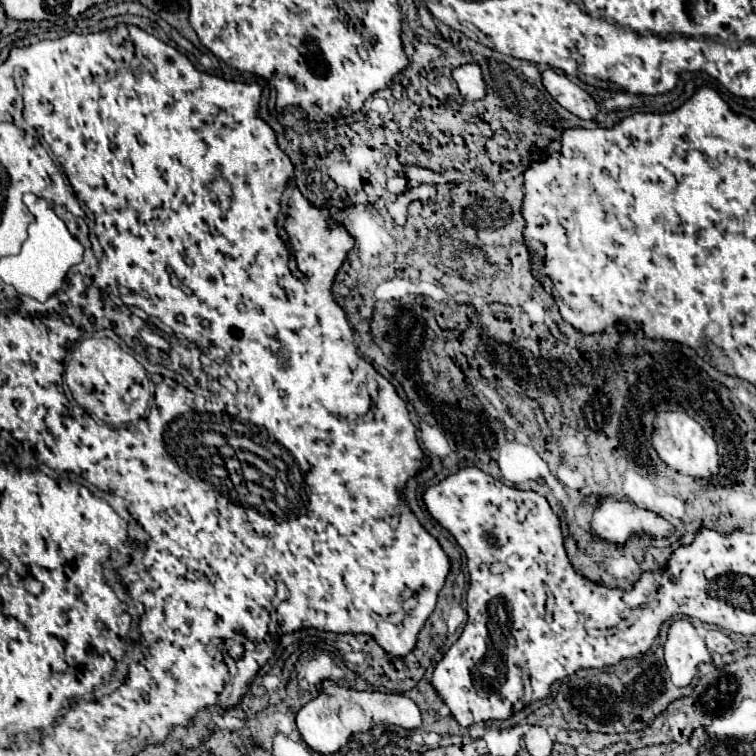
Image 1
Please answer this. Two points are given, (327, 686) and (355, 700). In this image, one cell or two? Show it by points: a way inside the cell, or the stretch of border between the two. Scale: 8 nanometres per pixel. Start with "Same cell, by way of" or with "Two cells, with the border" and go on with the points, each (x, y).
Same cell, by way of (339, 698)

